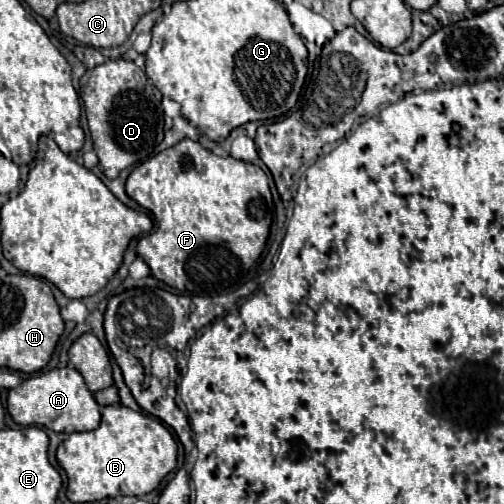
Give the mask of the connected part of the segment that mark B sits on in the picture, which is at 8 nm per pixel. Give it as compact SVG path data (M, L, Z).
M121 403L103 407L101 415L103 419L97 429L85 433L71 433L57 449L57 461L67 473L67 497L75 503L85 503L119 495L151 493L163 481L163 477L177 467L177 443L171 431L159 419L133 411Z

